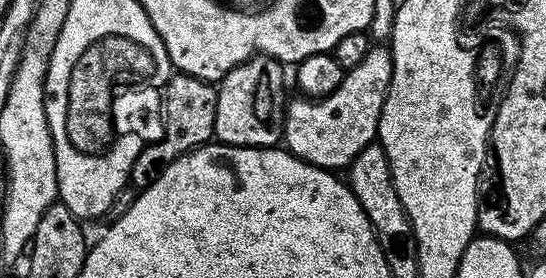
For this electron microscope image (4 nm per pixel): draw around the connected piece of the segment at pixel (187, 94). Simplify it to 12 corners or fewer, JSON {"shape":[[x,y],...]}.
{"shape":[[174,74],[160,138],[130,167],[152,186],[168,165],[214,140],[218,89]]}

